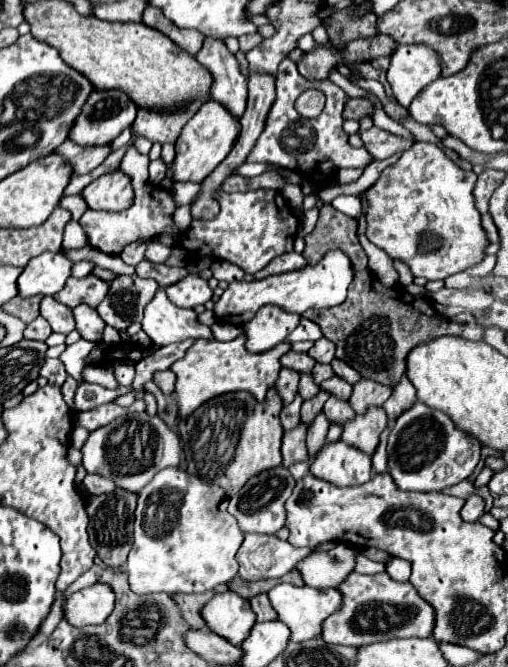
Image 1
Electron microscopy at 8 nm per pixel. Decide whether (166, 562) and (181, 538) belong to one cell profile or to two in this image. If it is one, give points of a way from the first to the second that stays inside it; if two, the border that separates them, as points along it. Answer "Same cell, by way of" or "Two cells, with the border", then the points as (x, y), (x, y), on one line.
Same cell, by way of (161, 553)

